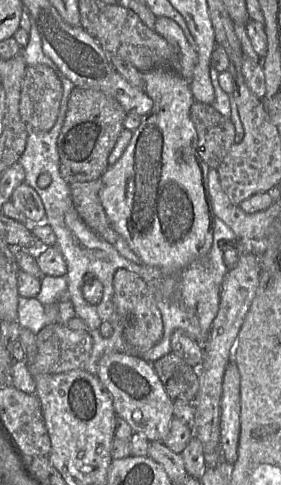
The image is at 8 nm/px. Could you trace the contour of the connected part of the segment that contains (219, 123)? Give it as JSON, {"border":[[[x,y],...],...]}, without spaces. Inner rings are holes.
{"border":[[[194,101],[190,117],[197,132],[198,153],[211,169],[219,167],[235,143],[235,127],[212,104]]]}

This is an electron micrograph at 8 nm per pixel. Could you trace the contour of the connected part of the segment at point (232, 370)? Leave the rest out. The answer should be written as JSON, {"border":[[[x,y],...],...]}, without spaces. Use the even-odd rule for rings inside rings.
{"border":[[[232,360],[224,373],[220,407],[220,446],[223,459],[230,465],[238,458],[240,412],[240,373]]]}

